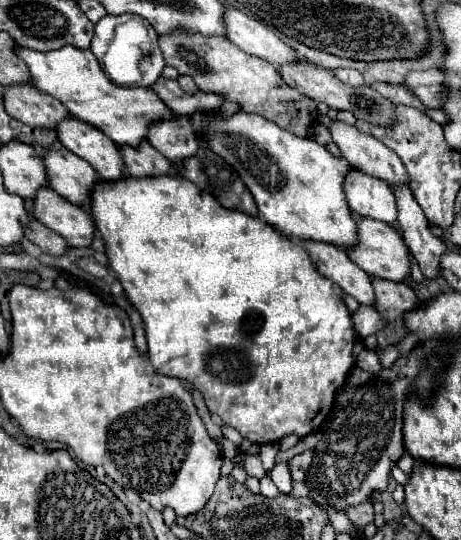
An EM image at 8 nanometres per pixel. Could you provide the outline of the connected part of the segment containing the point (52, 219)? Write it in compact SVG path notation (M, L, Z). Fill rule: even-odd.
M41 188L35 198L39 222L61 234L71 248L87 248L97 232L89 212L67 202L51 188Z

